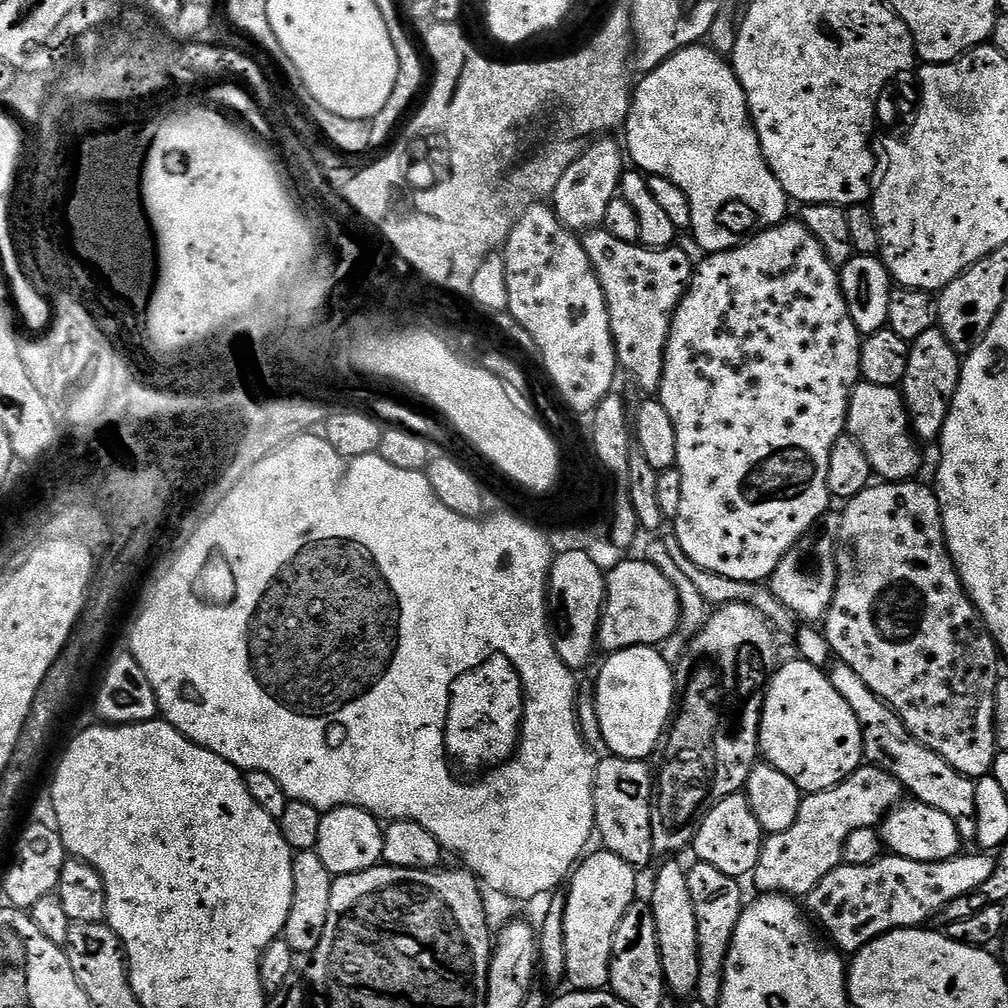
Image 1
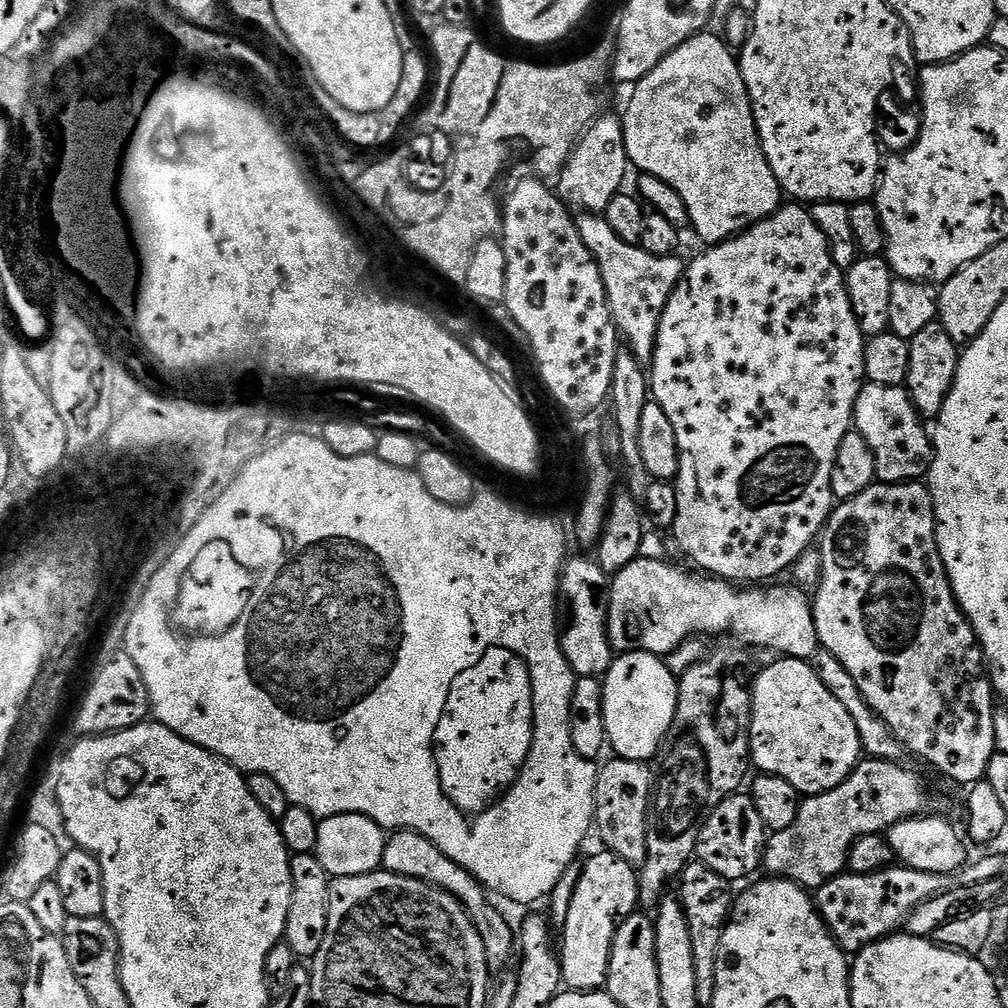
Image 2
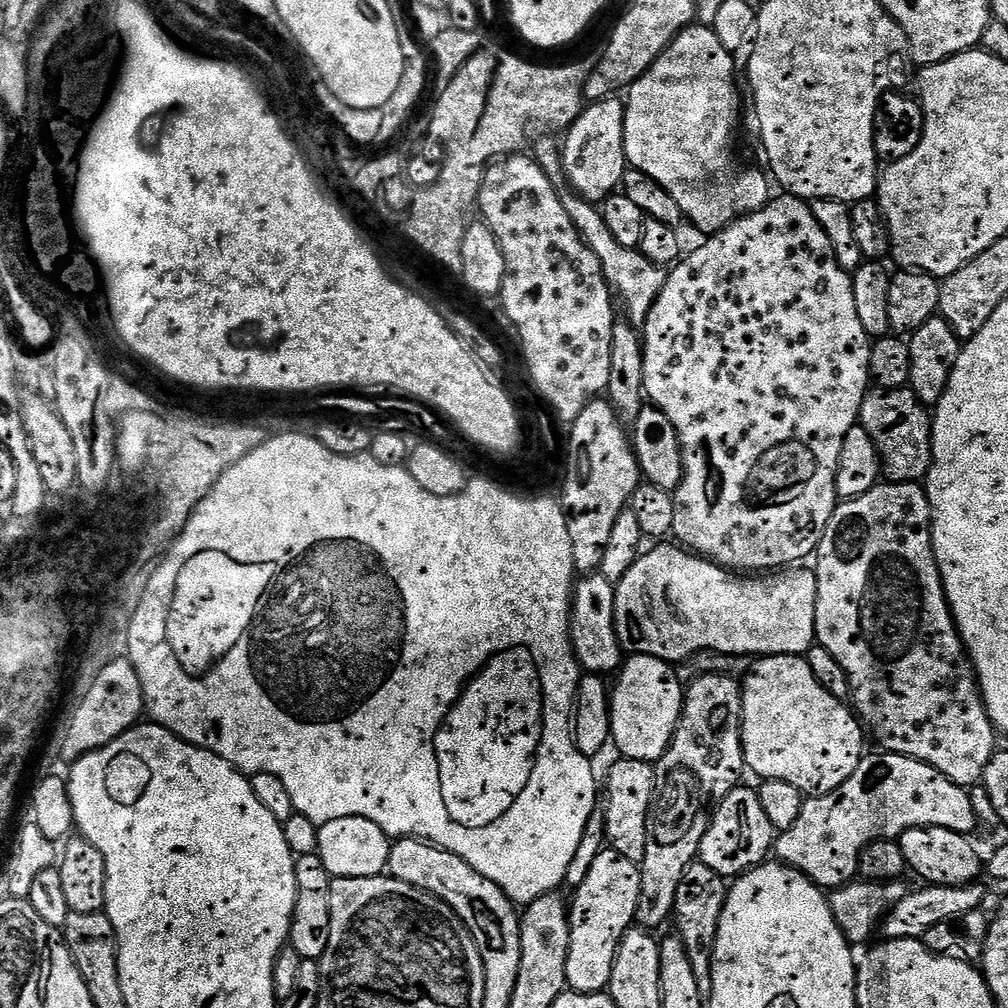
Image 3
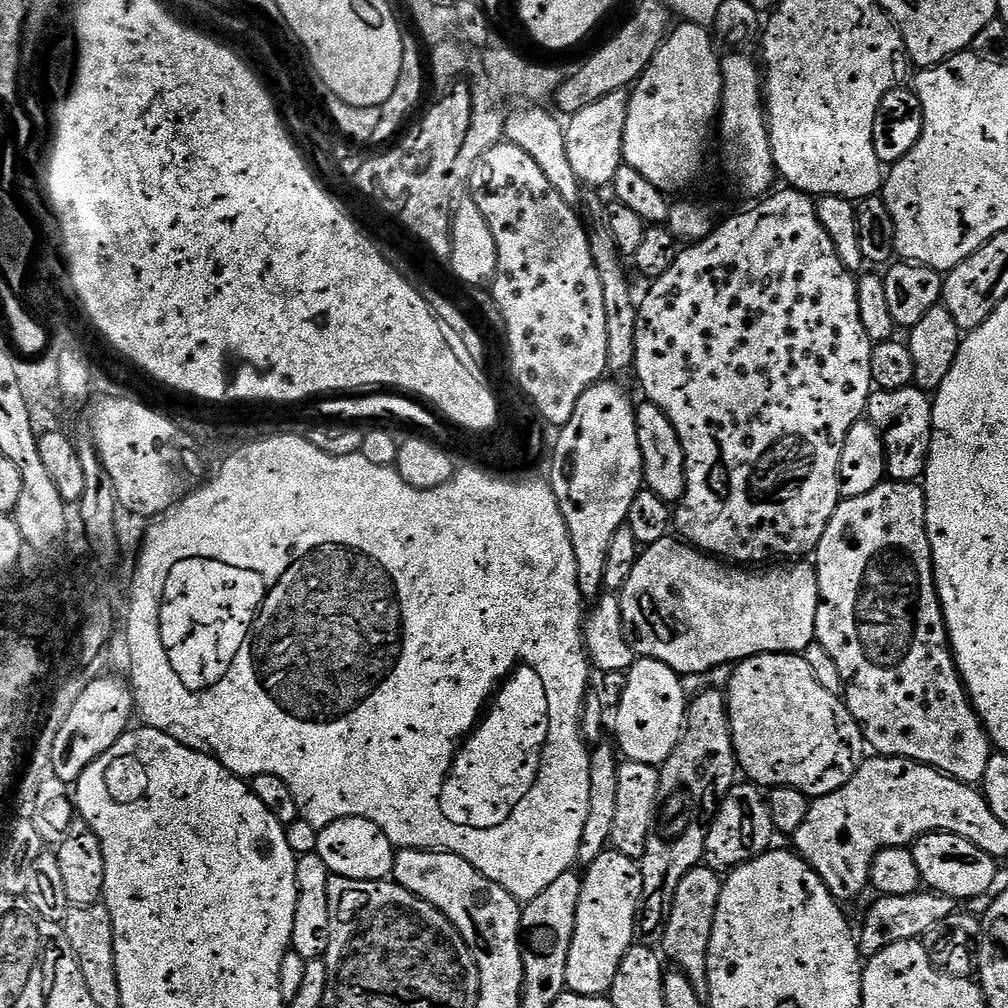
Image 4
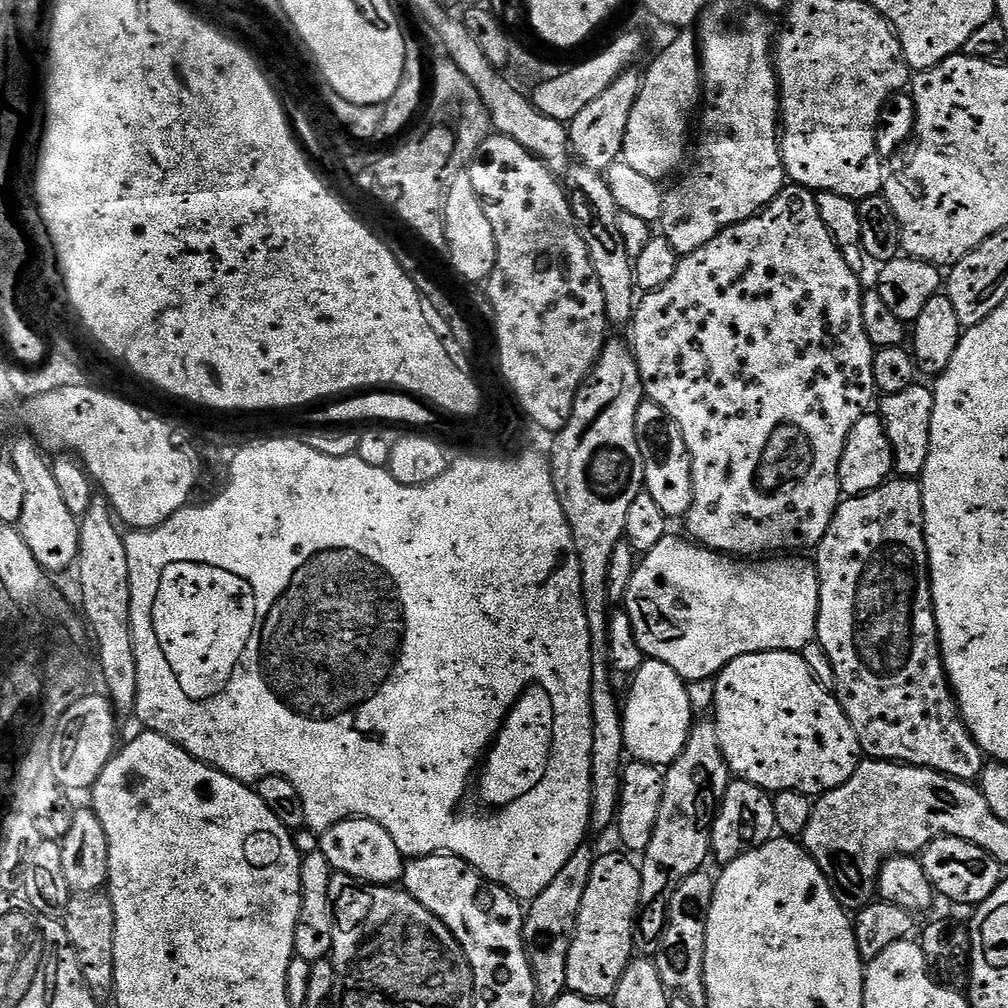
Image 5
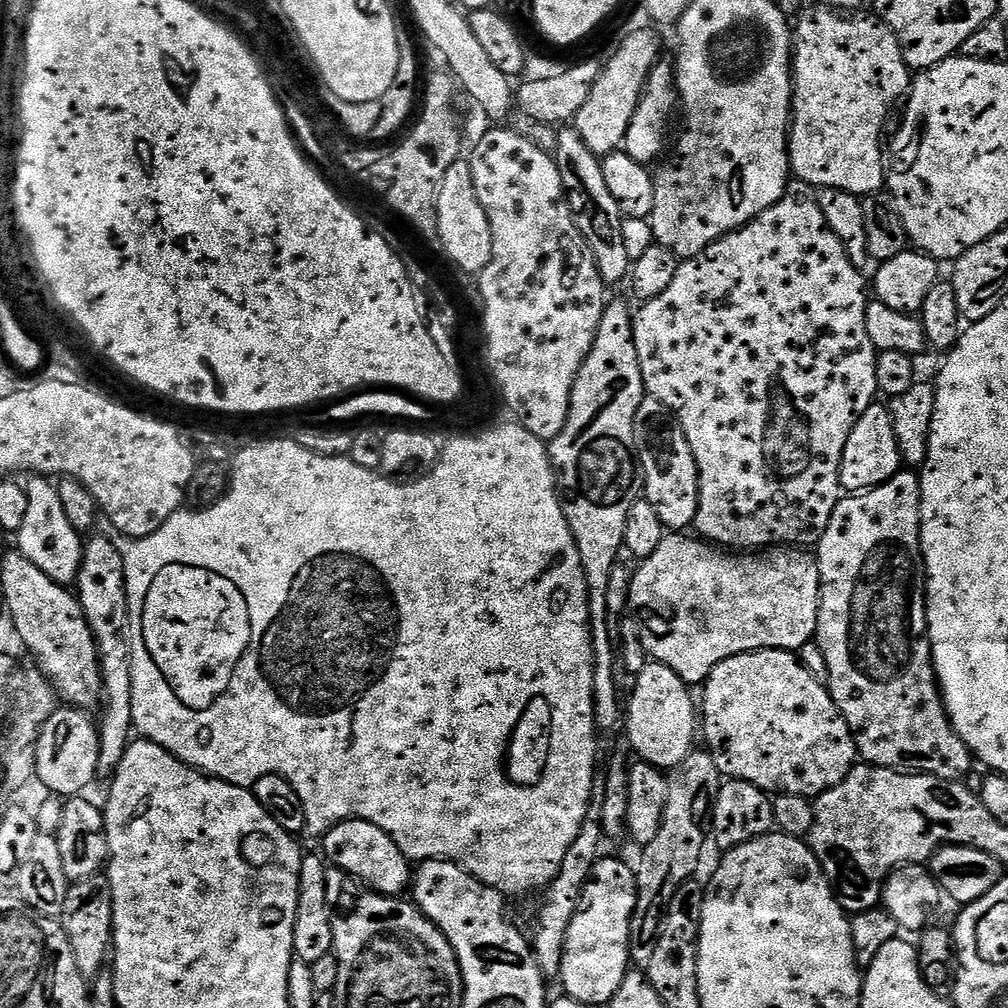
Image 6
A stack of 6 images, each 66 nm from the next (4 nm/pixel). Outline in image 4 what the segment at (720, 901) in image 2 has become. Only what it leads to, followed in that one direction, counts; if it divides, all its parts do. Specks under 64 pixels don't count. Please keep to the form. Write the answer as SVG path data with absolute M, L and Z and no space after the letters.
M707 866L691 868L678 882L678 890L674 890L672 909L666 922L666 930L662 937L662 952L673 960L675 967L690 978L690 986L702 1001L708 999L708 951L710 950L710 934L714 930L714 914L718 910L718 898L722 883L721 873Z

